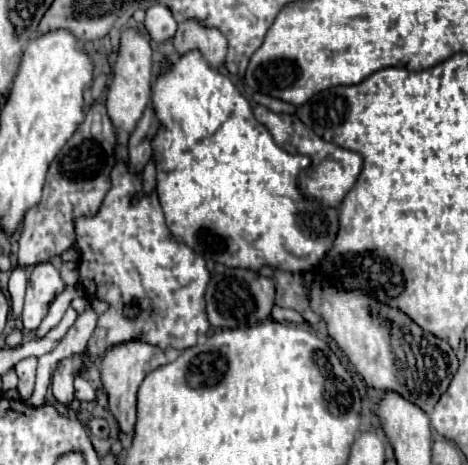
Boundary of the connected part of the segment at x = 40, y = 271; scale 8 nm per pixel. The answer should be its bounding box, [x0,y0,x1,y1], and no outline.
[22,263,64,331]

